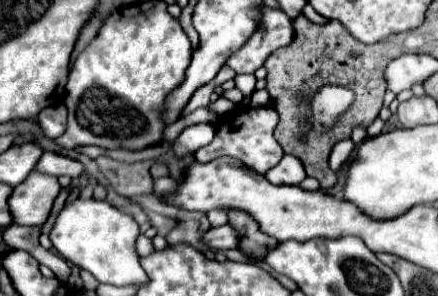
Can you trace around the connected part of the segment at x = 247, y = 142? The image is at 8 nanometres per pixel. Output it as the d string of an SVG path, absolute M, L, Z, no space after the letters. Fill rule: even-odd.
M243 106L239 110L227 112L215 120L215 138L211 144L195 152L195 160L209 162L219 156L233 156L241 160L245 166L257 170L259 174L265 174L269 168L279 164L279 160L283 158L283 150L273 138L275 126L277 126L277 110L273 106L259 106L259 108Z

